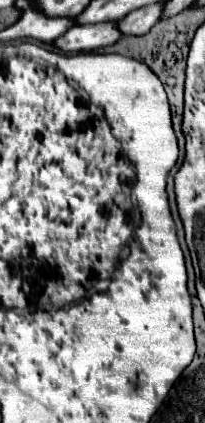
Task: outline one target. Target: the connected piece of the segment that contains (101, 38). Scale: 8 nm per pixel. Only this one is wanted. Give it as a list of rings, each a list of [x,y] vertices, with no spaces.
[[[109,21],[109,23],[71,27],[65,33],[65,37],[55,41],[55,45],[65,53],[79,53],[79,51],[93,51],[99,47],[113,45],[121,37],[123,33],[119,31],[119,21]]]

